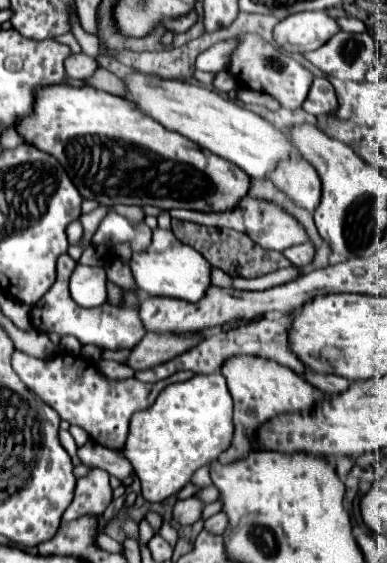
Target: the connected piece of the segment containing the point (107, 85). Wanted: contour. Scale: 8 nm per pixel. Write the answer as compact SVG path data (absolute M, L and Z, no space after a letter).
M96 68L96 72L94 72L90 78L86 78L84 82L86 82L86 86L94 86L94 88L100 88L100 90L118 94L118 96L124 94L124 84L122 84L122 80L120 80L116 74L108 72L106 68Z

